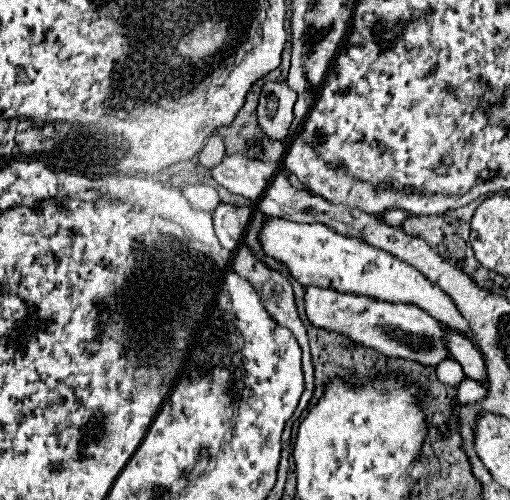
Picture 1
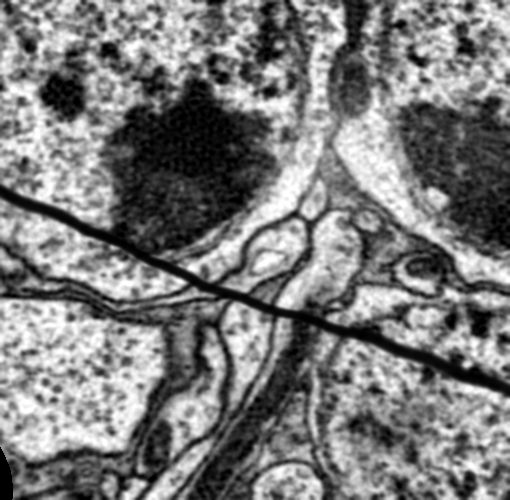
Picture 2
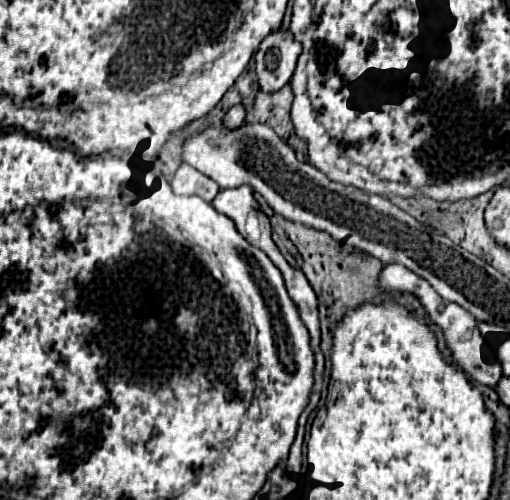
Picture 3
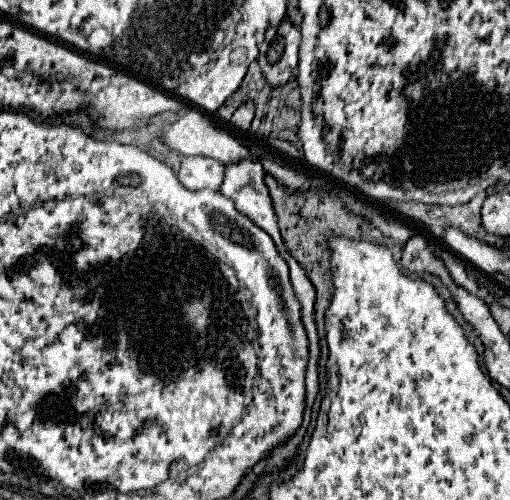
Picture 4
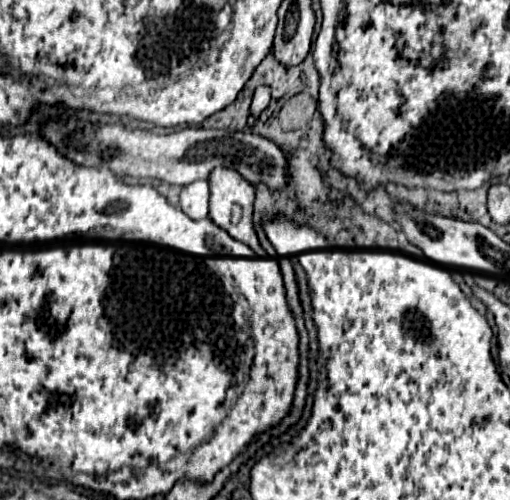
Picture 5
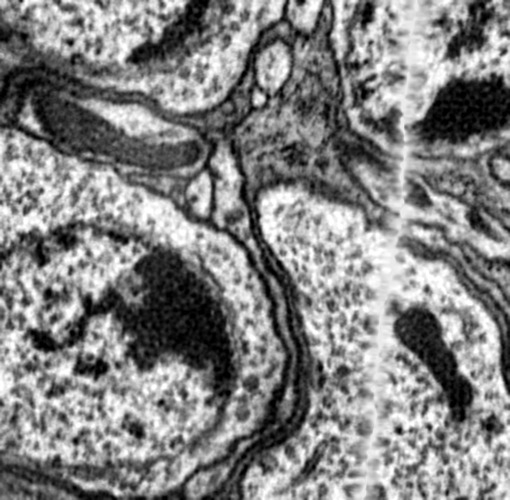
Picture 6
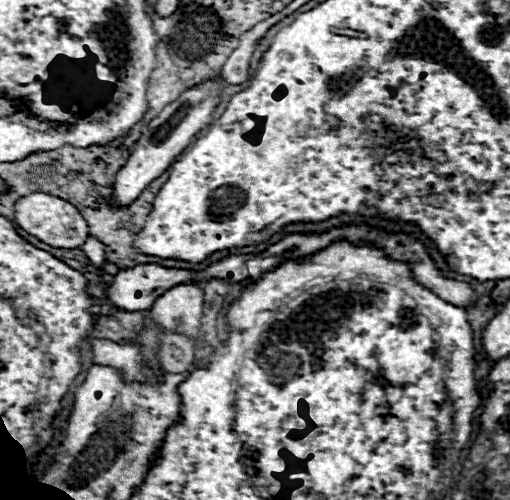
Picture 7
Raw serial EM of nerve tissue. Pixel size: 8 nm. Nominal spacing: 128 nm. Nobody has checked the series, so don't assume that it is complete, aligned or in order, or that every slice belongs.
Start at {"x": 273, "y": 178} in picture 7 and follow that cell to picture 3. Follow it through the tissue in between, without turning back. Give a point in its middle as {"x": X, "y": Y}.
{"x": 406, "y": 450}

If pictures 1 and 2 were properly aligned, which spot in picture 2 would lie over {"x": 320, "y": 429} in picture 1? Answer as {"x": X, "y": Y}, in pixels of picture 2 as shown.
{"x": 77, "y": 320}

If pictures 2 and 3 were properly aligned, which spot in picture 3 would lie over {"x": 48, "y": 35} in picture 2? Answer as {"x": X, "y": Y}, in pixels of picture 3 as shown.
{"x": 29, "y": 449}

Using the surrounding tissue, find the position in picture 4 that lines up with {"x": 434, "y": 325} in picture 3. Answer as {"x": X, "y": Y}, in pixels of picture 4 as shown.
{"x": 438, "y": 318}

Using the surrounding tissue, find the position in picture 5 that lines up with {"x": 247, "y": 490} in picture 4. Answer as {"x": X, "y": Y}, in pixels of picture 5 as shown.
{"x": 245, "y": 486}

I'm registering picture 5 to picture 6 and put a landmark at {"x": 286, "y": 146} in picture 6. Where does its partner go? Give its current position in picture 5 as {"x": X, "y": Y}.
{"x": 285, "y": 152}

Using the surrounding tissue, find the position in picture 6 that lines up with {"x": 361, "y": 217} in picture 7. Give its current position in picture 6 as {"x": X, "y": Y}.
{"x": 289, "y": 362}

